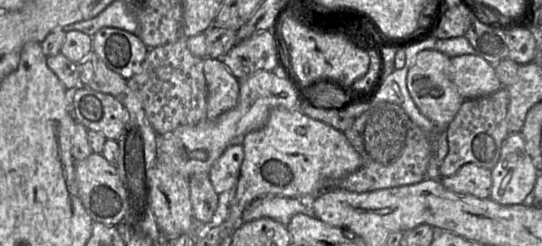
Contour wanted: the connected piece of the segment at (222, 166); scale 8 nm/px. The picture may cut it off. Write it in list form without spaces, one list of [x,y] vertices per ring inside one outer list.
[[[235,143],[227,147],[212,165],[209,171],[209,179],[221,198],[224,198],[235,188],[243,159],[243,145]]]

